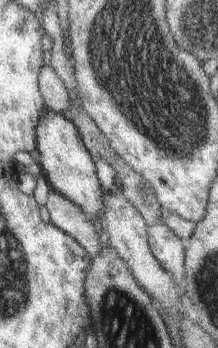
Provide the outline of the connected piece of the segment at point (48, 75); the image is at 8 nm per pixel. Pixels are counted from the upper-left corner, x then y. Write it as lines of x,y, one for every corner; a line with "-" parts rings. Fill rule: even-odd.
50,64
40,70
39,91
49,111
66,114
67,110
70,109
68,91

